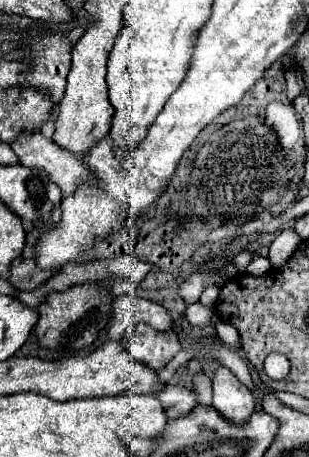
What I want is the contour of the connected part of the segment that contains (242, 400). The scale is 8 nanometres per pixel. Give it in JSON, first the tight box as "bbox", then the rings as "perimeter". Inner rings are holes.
{"bbox":[212,365,254,425],"perimeter":[[[224,365],[216,369],[212,385],[214,385],[212,407],[226,421],[234,425],[246,425],[250,415],[254,413],[254,397],[246,389],[246,385],[242,385]]]}

